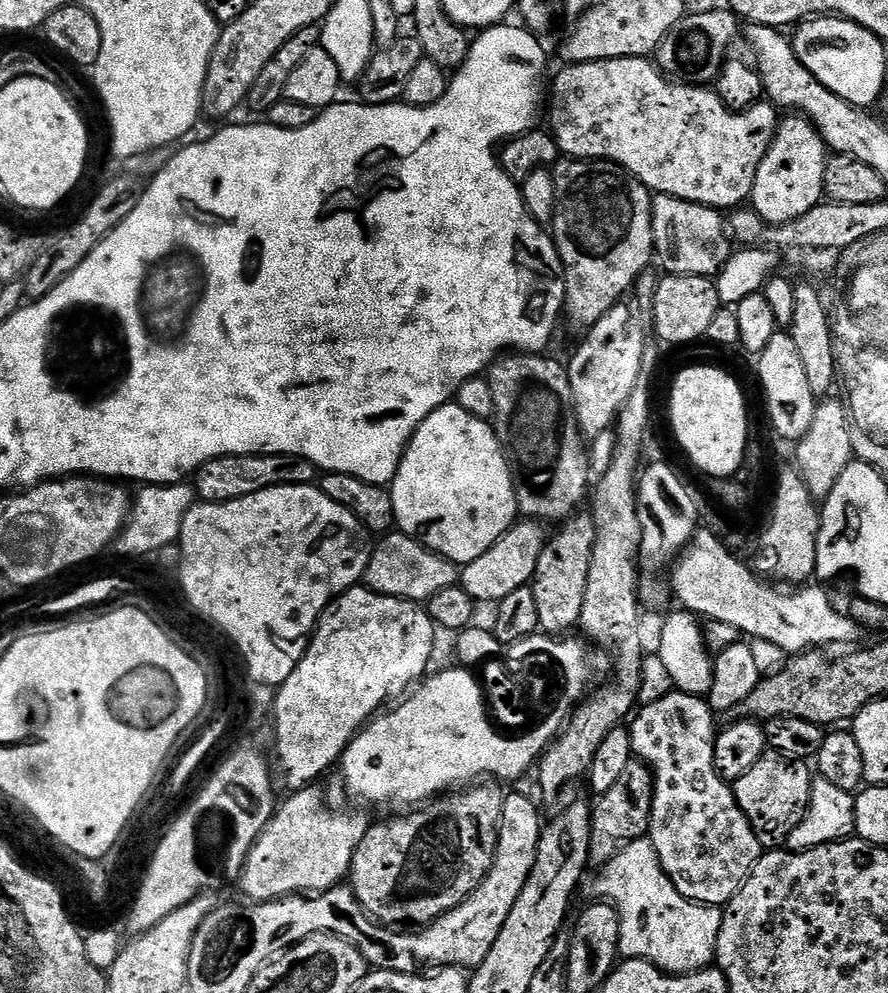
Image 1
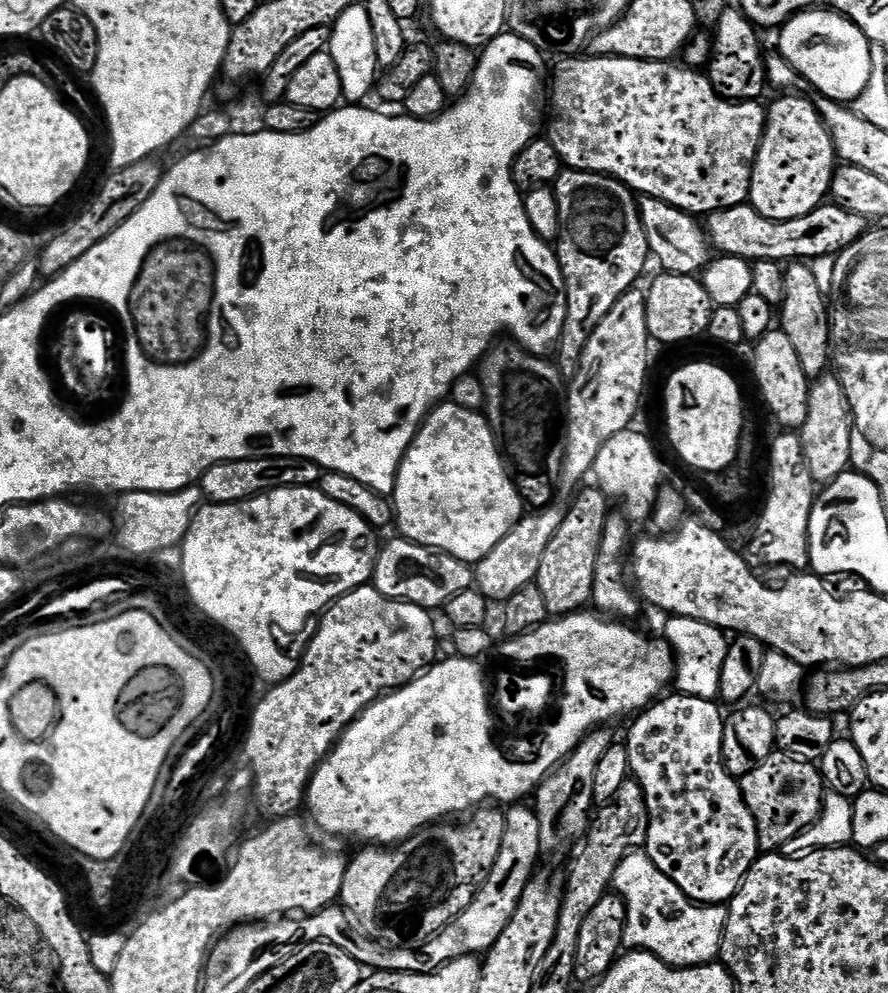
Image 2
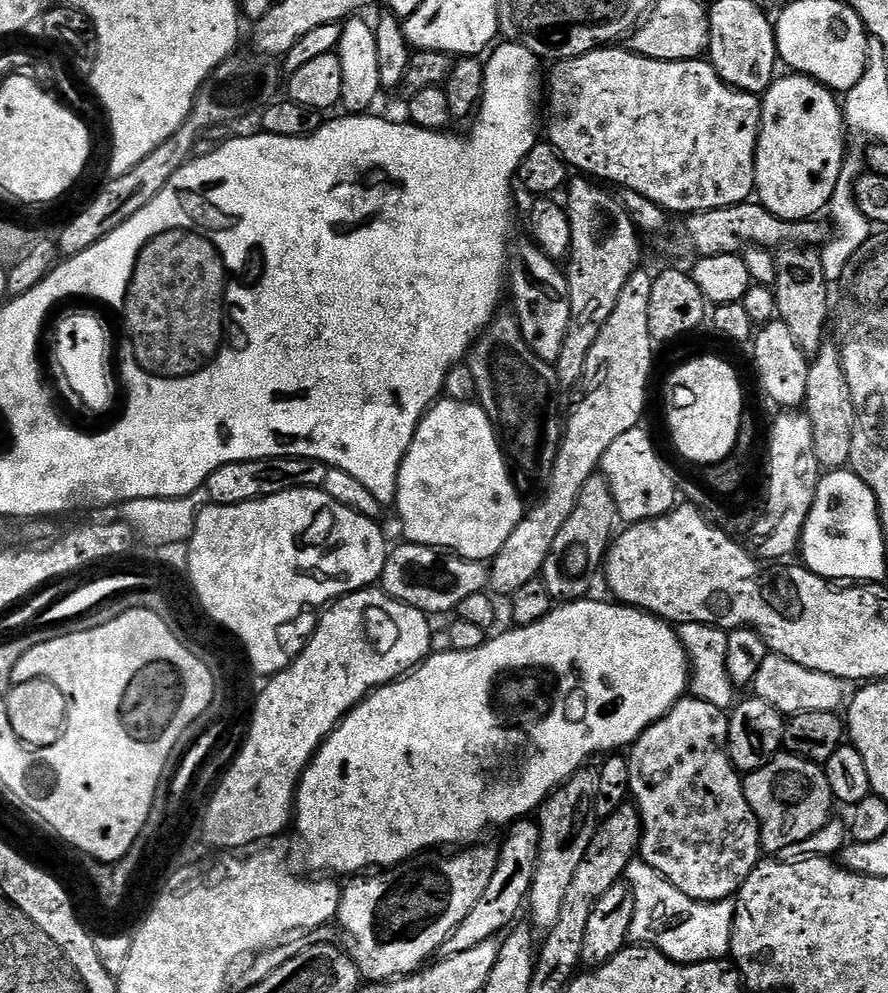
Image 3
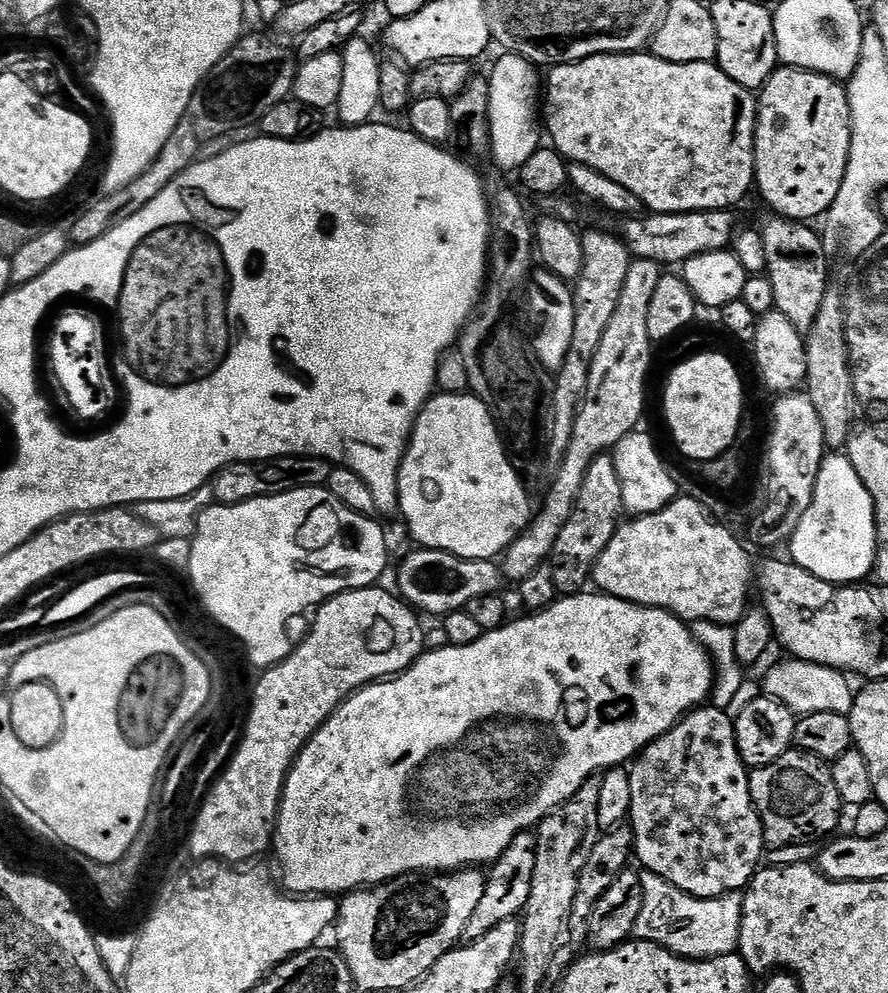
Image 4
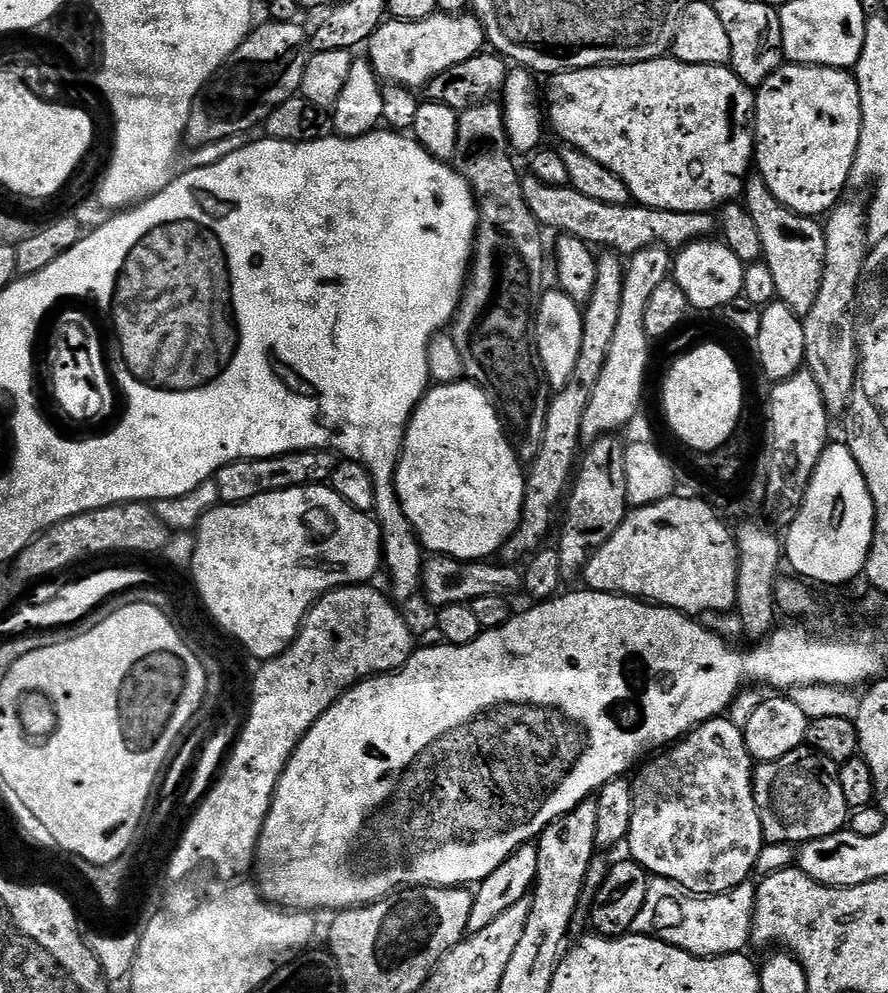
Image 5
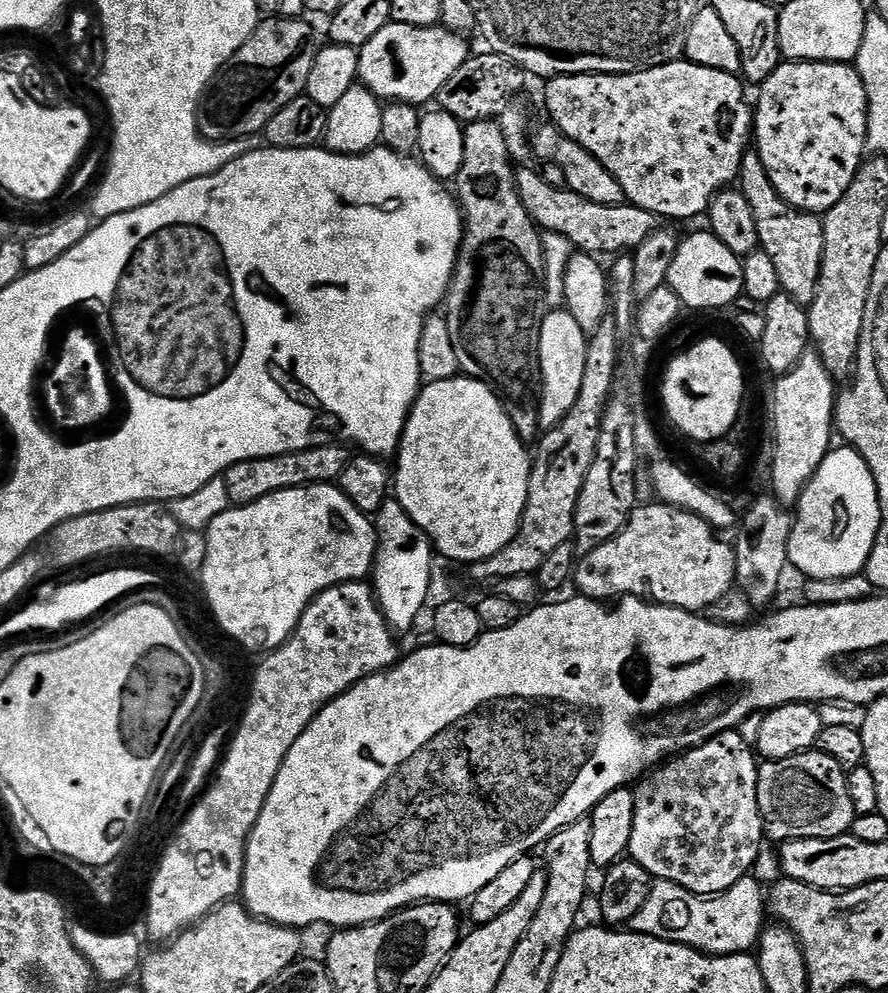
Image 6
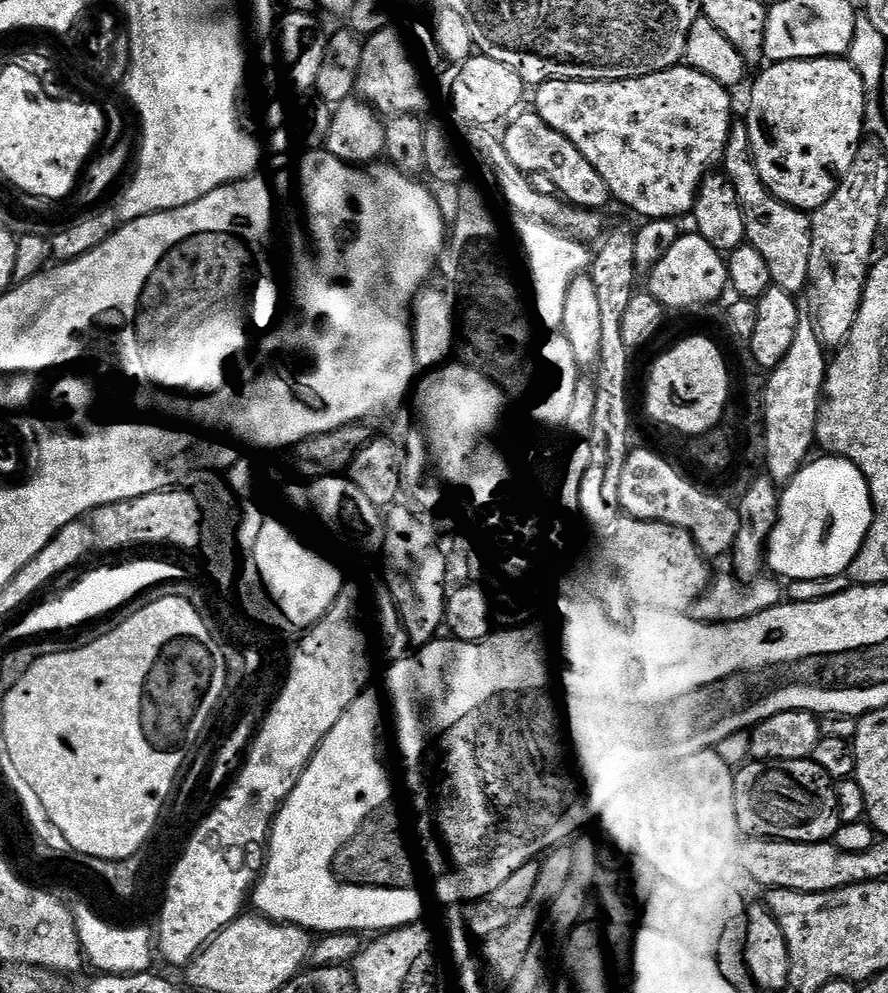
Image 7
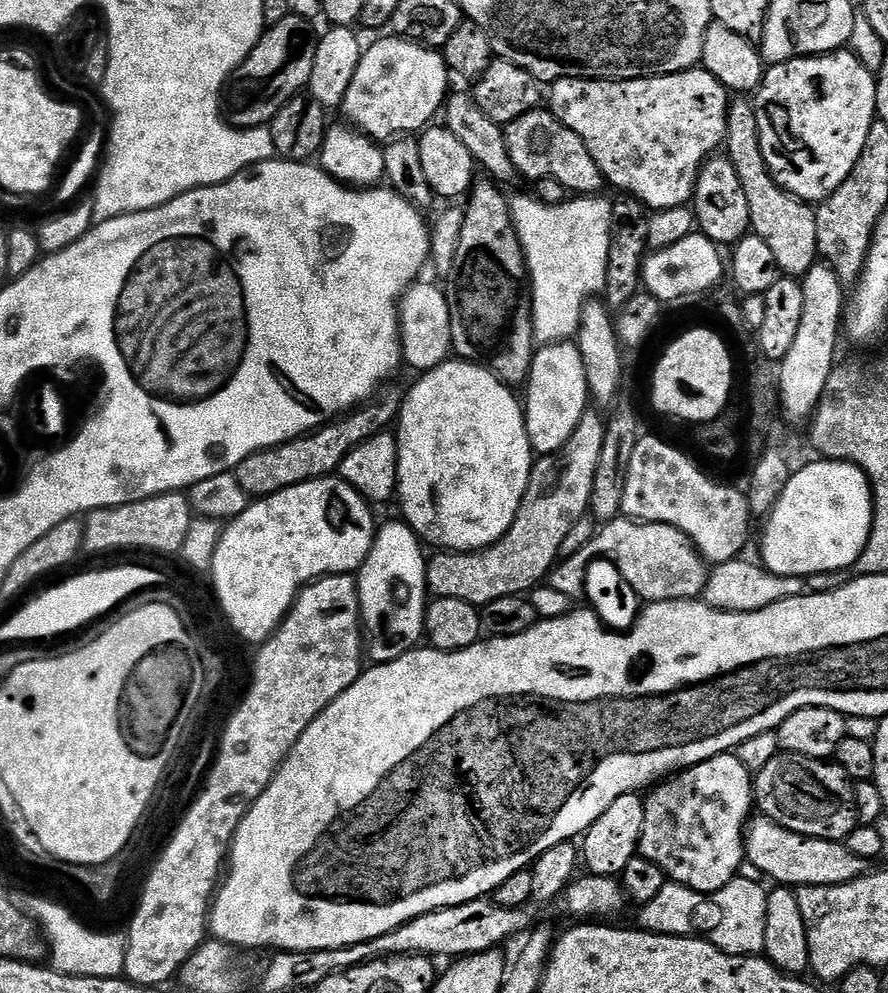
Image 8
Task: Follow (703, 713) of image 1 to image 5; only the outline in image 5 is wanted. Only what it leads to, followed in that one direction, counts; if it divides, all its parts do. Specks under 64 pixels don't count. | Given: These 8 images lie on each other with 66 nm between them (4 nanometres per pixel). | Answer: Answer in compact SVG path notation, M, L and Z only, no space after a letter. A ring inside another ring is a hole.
M728 719L699 724L667 750L653 755L635 773L636 780L631 781L634 814L626 841L626 848L632 851L631 859L653 877L668 880L694 896L720 896L745 883L753 875L759 852L766 845L756 808L754 761L746 750L741 725Z

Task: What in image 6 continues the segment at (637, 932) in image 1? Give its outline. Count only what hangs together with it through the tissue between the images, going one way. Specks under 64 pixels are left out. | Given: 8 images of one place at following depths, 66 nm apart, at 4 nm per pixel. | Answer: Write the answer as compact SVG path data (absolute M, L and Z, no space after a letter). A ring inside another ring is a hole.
M751 874L744 876L730 890L719 896L696 896L669 880L656 880L650 898L634 914L631 931L641 932L659 940L685 944L697 952L714 956L748 954L757 947L766 921L766 892Z

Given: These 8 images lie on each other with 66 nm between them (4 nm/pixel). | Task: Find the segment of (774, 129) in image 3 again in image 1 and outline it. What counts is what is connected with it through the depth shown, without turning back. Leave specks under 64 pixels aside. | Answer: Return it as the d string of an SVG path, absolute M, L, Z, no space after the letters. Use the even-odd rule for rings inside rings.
M792 114L787 118L789 120L779 121L776 137L772 140L766 158L762 158L758 166L758 174L752 187L751 207L765 224L790 222L825 199L824 171L829 153L824 140L811 120L799 114Z

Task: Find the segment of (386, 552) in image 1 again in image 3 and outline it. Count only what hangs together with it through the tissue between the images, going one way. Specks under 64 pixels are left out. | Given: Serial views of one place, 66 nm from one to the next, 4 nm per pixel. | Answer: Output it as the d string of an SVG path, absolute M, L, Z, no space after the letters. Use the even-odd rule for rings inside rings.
M403 542L391 549L382 577L383 591L403 604L414 606L419 612L452 612L459 609L470 594L485 591L490 584L490 568L478 560L465 560L455 552L428 548L424 544Z

